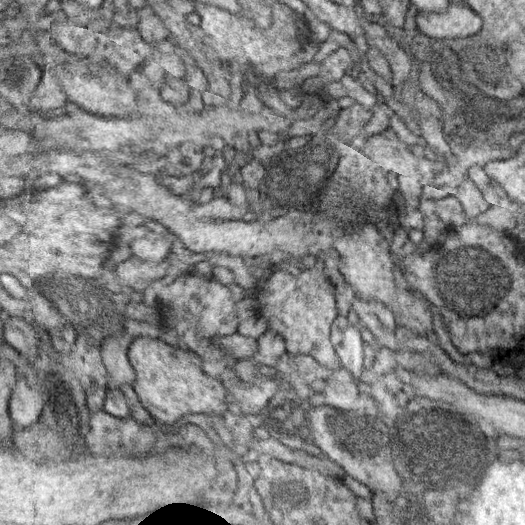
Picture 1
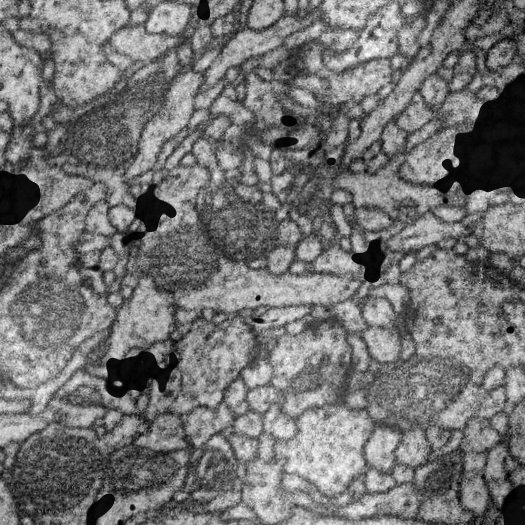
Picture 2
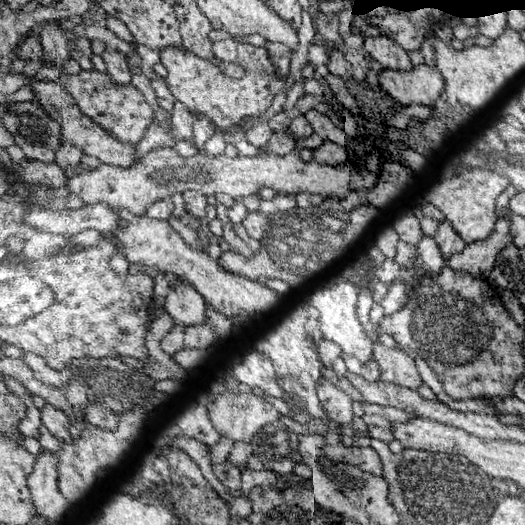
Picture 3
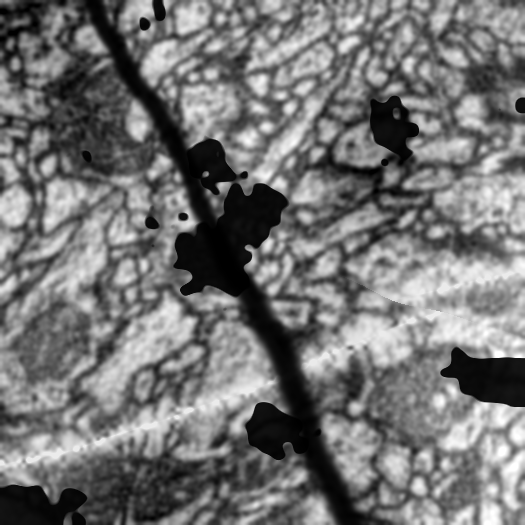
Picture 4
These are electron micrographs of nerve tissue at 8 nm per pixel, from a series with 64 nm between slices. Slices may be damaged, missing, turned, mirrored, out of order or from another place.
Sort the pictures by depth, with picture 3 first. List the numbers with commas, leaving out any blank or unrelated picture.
3, 1, 2, 4

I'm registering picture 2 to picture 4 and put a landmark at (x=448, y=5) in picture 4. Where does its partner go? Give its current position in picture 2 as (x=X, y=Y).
(x=514, y=36)

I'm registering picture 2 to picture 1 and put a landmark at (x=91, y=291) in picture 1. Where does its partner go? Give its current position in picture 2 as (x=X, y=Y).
(x=415, y=372)

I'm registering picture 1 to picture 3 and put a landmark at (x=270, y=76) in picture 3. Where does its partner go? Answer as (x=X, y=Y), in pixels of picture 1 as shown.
(x=306, y=41)

